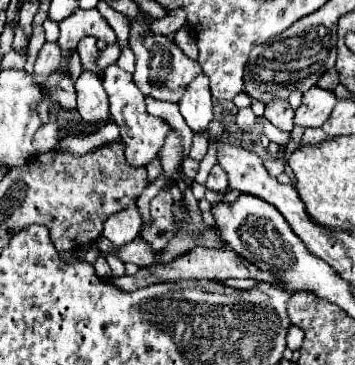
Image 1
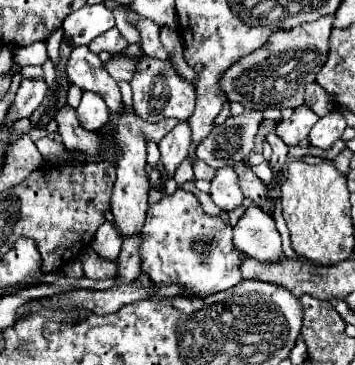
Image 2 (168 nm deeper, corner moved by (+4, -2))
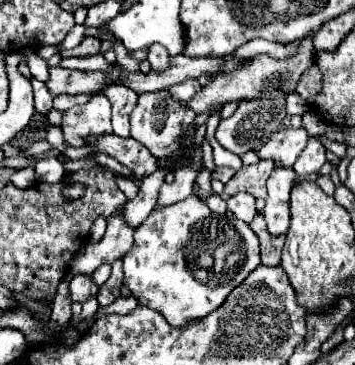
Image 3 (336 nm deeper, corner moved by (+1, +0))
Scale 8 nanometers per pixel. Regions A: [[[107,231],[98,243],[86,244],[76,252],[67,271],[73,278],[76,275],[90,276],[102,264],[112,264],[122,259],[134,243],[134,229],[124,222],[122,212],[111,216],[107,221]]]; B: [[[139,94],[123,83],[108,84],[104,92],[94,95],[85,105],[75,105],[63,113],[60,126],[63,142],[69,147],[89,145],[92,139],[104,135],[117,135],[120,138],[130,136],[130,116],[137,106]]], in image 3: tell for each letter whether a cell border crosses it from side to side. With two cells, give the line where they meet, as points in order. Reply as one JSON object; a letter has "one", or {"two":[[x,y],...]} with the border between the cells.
{"A":"one","B":{"two":[[104,92],[104,96],[111,106],[111,125],[114,133]]}}

